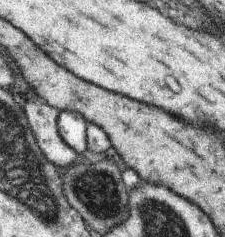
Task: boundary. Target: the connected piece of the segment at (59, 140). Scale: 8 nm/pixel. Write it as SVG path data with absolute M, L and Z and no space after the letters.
M30 99L25 106L35 133L39 135L39 143L46 156L62 171L77 163L79 152L67 143L60 130L62 111L47 101Z

